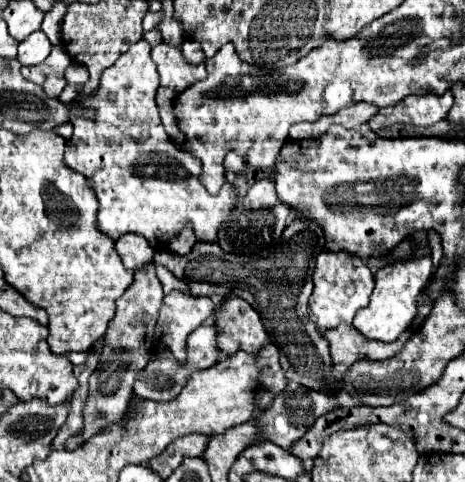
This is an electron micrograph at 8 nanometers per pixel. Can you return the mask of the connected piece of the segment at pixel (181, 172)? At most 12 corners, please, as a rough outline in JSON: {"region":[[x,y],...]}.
{"region":[[141,40],[105,70],[97,122],[71,118],[65,164],[97,228],[215,242],[235,204],[175,148]]}

